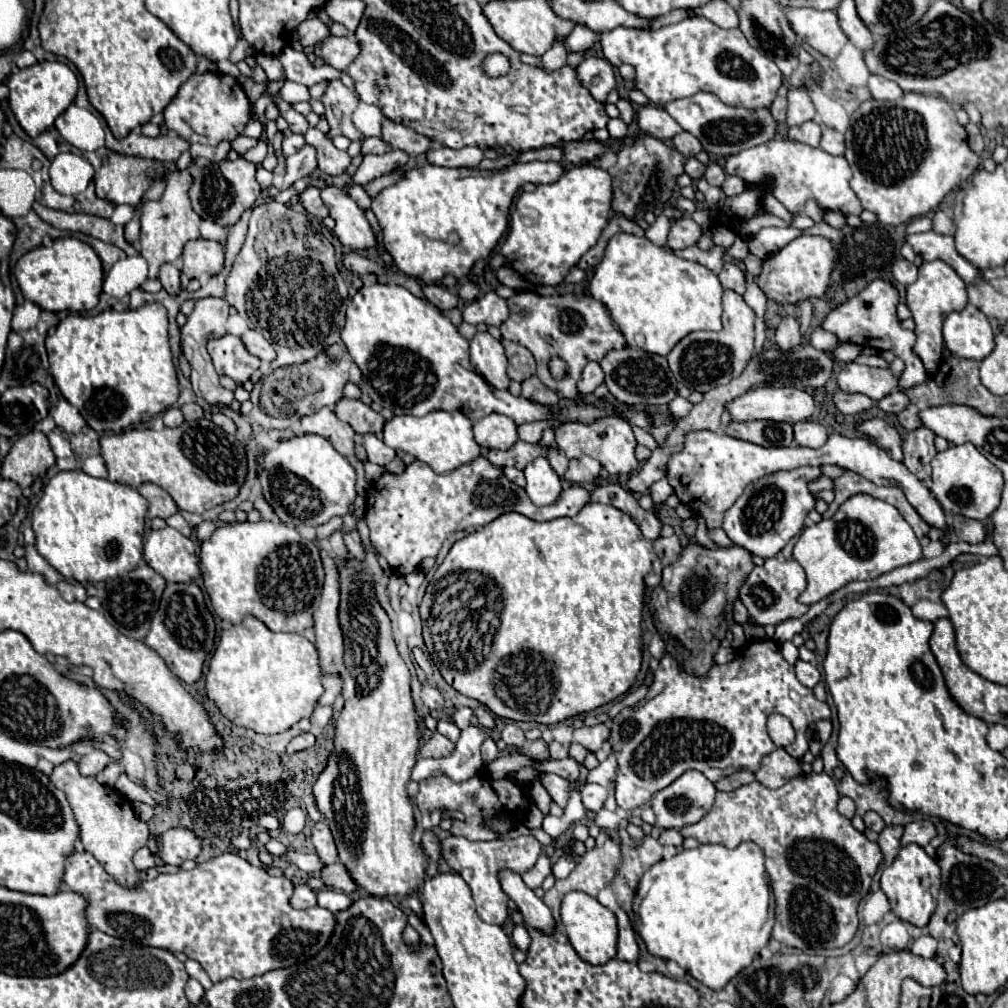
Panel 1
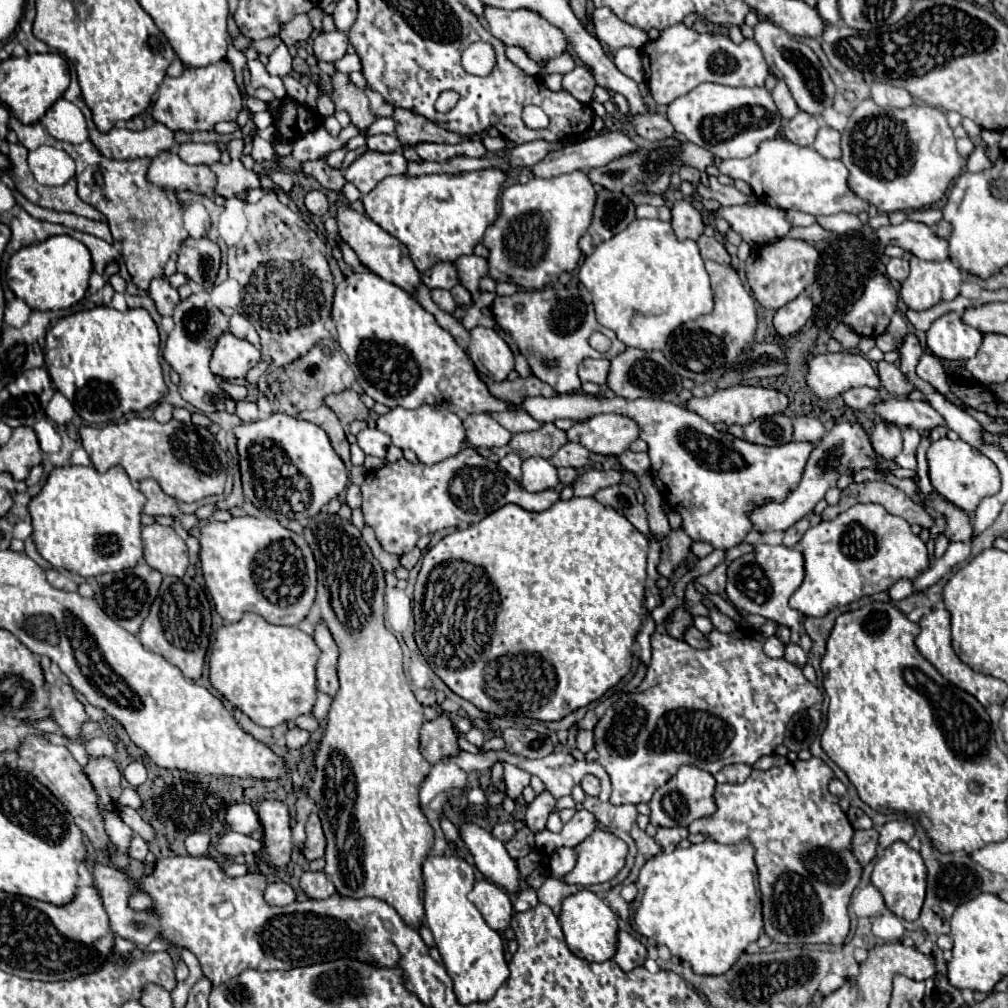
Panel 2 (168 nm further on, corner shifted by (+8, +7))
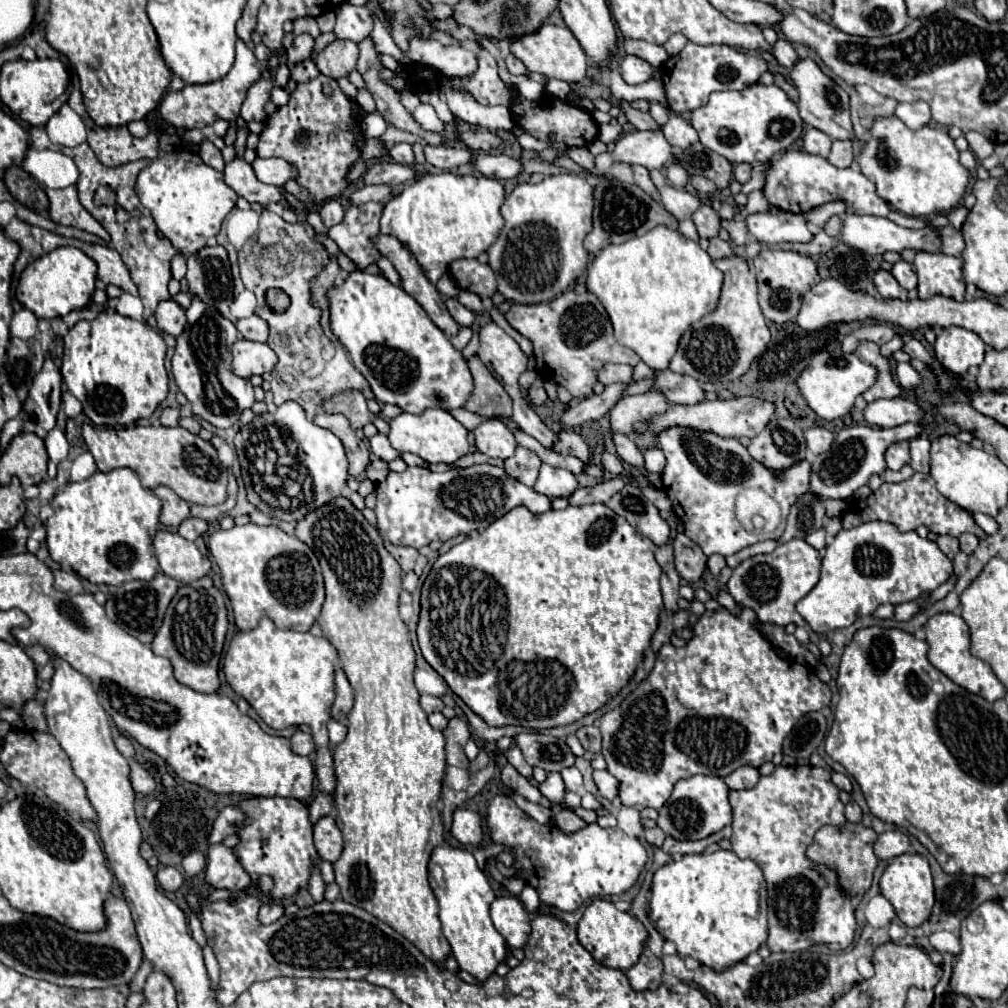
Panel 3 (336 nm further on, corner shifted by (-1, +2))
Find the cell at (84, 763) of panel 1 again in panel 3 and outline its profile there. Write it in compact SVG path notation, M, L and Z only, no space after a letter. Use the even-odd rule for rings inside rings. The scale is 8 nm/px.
M123 735L115 739L115 747L117 747L117 751L119 751L121 755L125 755L127 759L131 759L131 757L135 755L135 747L133 747L131 741L129 741L127 737L123 737Z

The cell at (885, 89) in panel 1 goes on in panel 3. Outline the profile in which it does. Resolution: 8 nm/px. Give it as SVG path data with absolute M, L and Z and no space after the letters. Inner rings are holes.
M915 101L915 103L897 103L895 115L907 125L907 127L923 127L931 121L931 111L925 101Z

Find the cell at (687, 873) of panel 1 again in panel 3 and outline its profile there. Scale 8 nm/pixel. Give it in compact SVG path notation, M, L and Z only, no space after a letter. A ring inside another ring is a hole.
M733 851L683 855L679 861L671 861L655 871L651 891L649 919L655 929L677 945L681 957L693 957L713 971L729 969L767 941L767 886L763 873L755 861L741 859Z

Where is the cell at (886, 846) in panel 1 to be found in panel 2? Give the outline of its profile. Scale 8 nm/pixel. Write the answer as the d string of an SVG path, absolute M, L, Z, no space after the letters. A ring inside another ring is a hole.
M870 828L870 830L854 830L852 854L856 856L856 860L862 866L866 866L876 856L876 848L878 848L878 832L874 828Z

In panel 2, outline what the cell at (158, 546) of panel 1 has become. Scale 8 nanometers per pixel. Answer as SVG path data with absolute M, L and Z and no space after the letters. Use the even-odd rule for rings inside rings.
M144 526L144 560L162 576L182 578L188 568L188 546L170 526Z

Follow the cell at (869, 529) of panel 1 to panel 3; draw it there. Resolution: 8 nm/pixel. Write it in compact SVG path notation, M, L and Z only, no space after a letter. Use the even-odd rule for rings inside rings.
M867 521L853 529L841 529L833 537L833 541L825 547L825 555L821 563L821 579L797 603L797 611L815 633L827 633L833 629L853 625L855 619L871 615L883 603L899 605L915 599L925 591L933 591L941 583L945 583L951 573L953 573L953 563L945 553L941 553L937 543L929 539L921 539L915 531L901 533L893 523L887 521Z

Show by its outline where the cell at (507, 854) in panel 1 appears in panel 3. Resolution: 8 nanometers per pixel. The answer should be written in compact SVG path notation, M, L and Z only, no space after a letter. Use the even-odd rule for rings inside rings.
M513 895L497 897L491 903L491 919L495 929L505 937L511 949L519 949L527 943L531 931L529 913L525 911L525 907L517 897Z

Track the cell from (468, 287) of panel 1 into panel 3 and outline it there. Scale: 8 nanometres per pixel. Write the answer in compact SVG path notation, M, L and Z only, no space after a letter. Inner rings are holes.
M461 291L461 293L457 295L457 299L459 299L459 303L463 303L463 305L465 305L469 311L473 311L473 313L483 311L481 297L475 295L475 293L471 293L471 291Z

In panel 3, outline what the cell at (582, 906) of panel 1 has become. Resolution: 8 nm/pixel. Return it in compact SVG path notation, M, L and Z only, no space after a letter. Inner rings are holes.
M593 899L591 905L587 905L579 925L577 925L577 937L579 943L593 955L593 959L605 967L615 967L615 969L629 969L633 963L637 963L647 931L639 919L635 919L629 913L619 911L611 901L607 899Z

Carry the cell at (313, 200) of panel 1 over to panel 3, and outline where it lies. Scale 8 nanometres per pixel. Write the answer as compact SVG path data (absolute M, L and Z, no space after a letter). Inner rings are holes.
M327 199L319 207L319 215L321 215L321 219L323 219L323 223L325 223L327 229L333 227L333 225L337 225L337 223L341 223L343 213L345 213L345 209L343 209L343 205L337 199Z

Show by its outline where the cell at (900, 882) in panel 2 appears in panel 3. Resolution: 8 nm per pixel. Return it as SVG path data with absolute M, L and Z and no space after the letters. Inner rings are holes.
M903 853L903 855L893 857L889 861L889 867L881 875L879 887L881 887L881 895L885 895L891 901L891 905L897 911L897 917L907 927L919 927L923 921L929 919L931 909L933 909L933 901L935 901L935 893L933 893L933 879L931 879L929 861L923 855Z

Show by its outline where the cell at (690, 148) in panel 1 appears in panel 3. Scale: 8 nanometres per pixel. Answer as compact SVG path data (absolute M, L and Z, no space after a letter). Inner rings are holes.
M623 103L621 109L623 109L627 121L629 121L635 129L639 129L639 131L657 131L657 129L661 129L661 125L659 125L649 113L643 113L643 111L631 109L629 103Z

